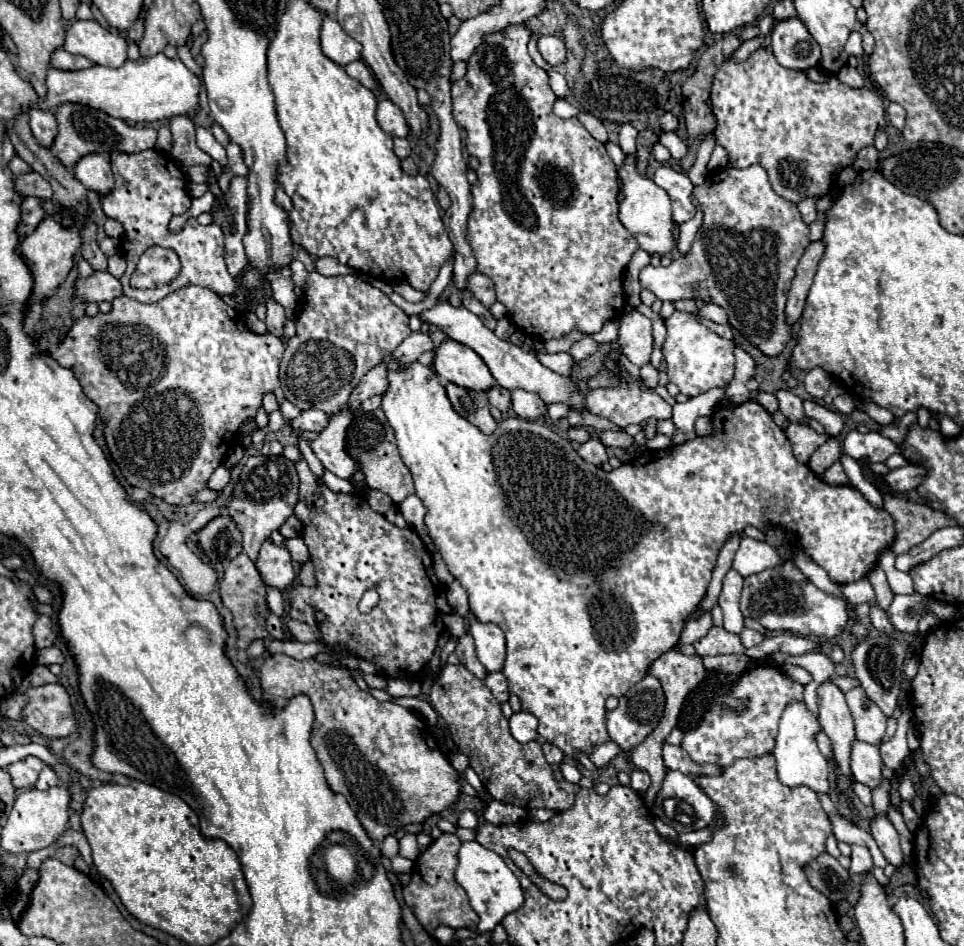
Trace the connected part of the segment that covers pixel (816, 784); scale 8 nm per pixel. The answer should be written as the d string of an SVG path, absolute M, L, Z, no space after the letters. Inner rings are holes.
M790 704L780 720L780 730L776 736L776 748L774 748L774 758L776 758L776 770L778 778L784 786L808 786L814 792L824 792L830 794L830 784L828 784L828 760L820 754L816 746L816 732L820 730L818 718L808 712L804 704Z

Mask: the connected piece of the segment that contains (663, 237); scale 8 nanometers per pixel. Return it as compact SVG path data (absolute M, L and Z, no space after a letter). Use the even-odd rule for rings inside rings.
M626 154L624 164L620 168L620 180L622 180L622 202L618 210L620 222L628 232L634 234L642 250L646 250L648 254L660 254L660 256L668 254L676 246L672 238L674 220L672 220L668 194L660 186L656 186L652 178L638 172L634 154Z

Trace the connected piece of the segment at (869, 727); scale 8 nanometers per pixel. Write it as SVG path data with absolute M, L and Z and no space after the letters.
M860 686L846 692L846 704L854 716L856 738L868 744L878 744L884 738L886 714L866 696Z

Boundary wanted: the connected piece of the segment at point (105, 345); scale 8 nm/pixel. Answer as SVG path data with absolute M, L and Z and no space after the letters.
M182 286L180 290L170 292L168 296L164 296L162 300L158 300L154 304L142 304L128 296L116 298L116 300L112 300L112 310L108 314L98 312L96 316L78 318L76 324L72 326L72 330L66 334L64 342L52 352L52 356L58 360L60 366L70 368L74 372L80 386L84 388L84 394L100 408L100 416L104 420L106 444L108 444L108 450L110 450L114 462L122 470L122 476L132 486L144 488L152 496L156 496L168 504L192 504L194 502L192 496L196 492L208 488L208 480L210 480L212 472L228 458L228 454L234 446L234 438L236 438L234 434L238 432L240 424L244 420L248 420L250 416L256 416L256 410L260 408L262 396L266 392L274 392L278 402L284 400L282 386L278 380L278 364L280 364L282 354L284 354L284 344L280 342L280 338L276 338L270 332L266 332L266 334L250 332L244 316L238 310L236 310L236 322L234 322L234 308L228 306L216 292L202 288L202 286Z

